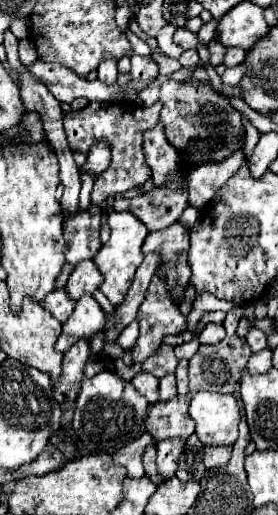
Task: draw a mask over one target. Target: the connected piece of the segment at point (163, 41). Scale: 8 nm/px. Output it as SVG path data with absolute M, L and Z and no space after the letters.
M166 24L166 26L160 30L160 36L156 36L156 40L158 40L158 48L160 48L164 54L178 58L178 56L182 54L182 48L176 46L176 44L172 42L172 34L174 34L174 30L176 30L174 26Z

